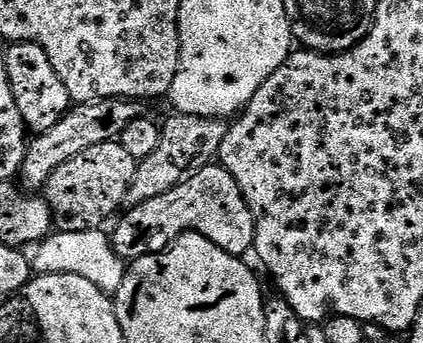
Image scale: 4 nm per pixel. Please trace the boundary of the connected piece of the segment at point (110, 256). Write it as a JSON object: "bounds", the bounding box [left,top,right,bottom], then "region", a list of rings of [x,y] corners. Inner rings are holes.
{"bounds":[31,229,126,295],"region":[[[101,229],[87,231],[54,231],[36,246],[31,257],[31,269],[34,274],[66,273],[67,275],[83,275],[83,279],[95,283],[103,292],[115,295],[125,278],[126,262],[111,248],[111,237]]]}

